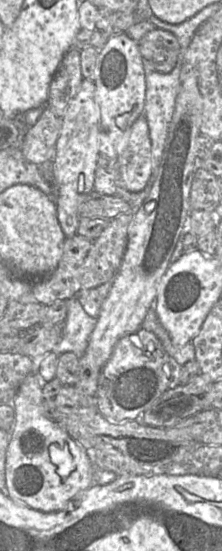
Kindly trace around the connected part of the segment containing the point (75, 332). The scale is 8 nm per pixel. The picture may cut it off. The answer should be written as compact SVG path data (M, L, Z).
M76 297L67 300L65 329L60 341L53 347L52 353L58 356L65 352L82 356L87 348L97 318L89 316Z

